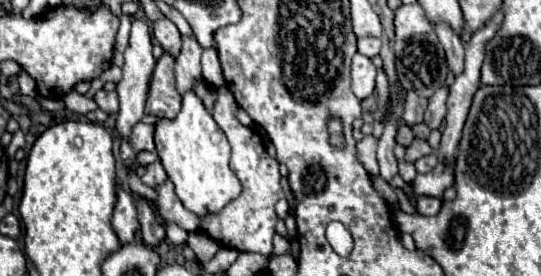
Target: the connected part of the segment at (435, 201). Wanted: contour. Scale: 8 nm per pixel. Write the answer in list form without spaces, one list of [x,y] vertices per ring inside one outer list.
[[[421,195],[417,199],[417,211],[421,215],[437,215],[439,209],[441,209],[441,199],[439,197],[427,197],[427,195]]]

